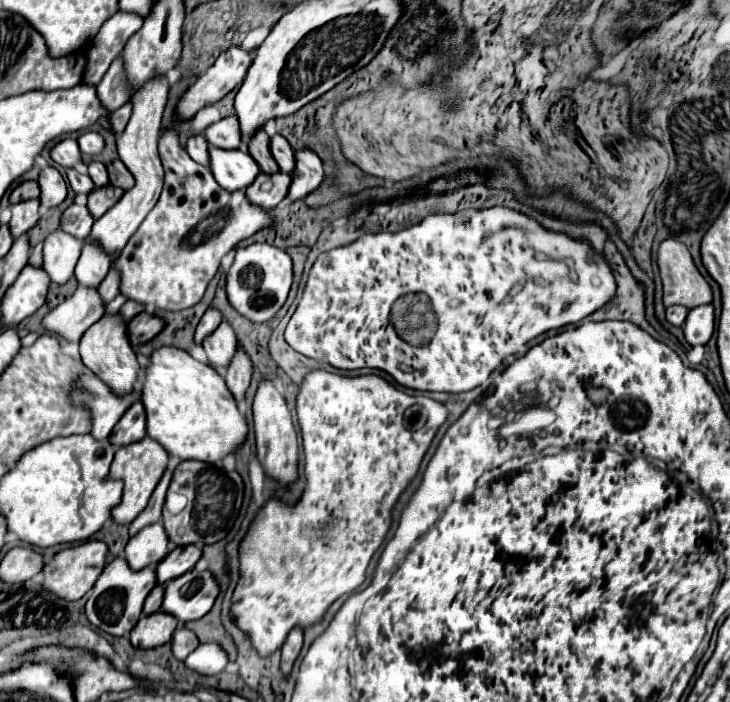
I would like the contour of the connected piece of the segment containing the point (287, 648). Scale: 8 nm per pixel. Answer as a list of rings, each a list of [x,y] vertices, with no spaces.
[[[296,627],[296,629],[292,629],[292,633],[288,635],[288,639],[282,647],[280,669],[282,669],[284,677],[288,677],[292,673],[292,667],[294,667],[296,657],[300,655],[300,649],[302,649],[302,631],[300,631],[300,627]]]

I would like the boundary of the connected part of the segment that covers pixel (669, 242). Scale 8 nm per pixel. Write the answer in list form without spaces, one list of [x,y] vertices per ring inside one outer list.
[[[666,239],[658,249],[658,267],[660,277],[664,283],[664,305],[686,305],[688,309],[694,309],[698,305],[712,301],[712,287],[704,279],[704,275],[698,271],[688,247],[684,243],[678,243],[678,239]]]

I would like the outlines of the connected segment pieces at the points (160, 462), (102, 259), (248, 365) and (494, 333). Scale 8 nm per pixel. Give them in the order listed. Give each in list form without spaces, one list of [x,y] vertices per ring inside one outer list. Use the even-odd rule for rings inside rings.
[[[144,437],[142,441],[130,443],[130,445],[120,447],[116,451],[112,467],[110,467],[110,473],[108,473],[108,479],[120,479],[124,483],[122,501],[112,511],[112,519],[116,523],[128,525],[132,519],[136,519],[140,515],[140,511],[148,505],[148,499],[150,499],[156,483],[160,481],[166,465],[168,465],[168,453],[166,453],[166,449],[158,441],[154,441],[150,437]]]
[[[84,243],[82,255],[76,263],[74,277],[82,287],[98,287],[110,269],[110,255],[94,243]]]
[[[238,349],[232,363],[228,365],[228,373],[224,377],[230,393],[234,395],[234,399],[238,403],[244,399],[244,393],[250,385],[250,375],[252,375],[252,361],[244,351]]]
[[[502,205],[488,207],[488,209],[464,209],[464,211],[458,211],[456,217],[454,217],[454,213],[430,213],[420,223],[410,225],[404,231],[398,231],[398,233],[390,233],[390,231],[368,233],[368,235],[362,235],[360,239],[356,239],[350,245],[336,247],[336,249],[322,253],[314,261],[314,265],[308,273],[308,281],[306,281],[302,299],[300,299],[284,335],[286,335],[288,345],[292,349],[296,349],[298,353],[302,353],[310,359],[316,359],[316,361],[326,361],[326,363],[330,363],[338,369],[362,369],[362,367],[382,369],[382,371],[390,373],[404,387],[412,387],[412,389],[420,389],[420,391],[462,393],[462,391],[470,391],[474,387],[480,387],[506,357],[516,355],[534,337],[538,337],[538,335],[542,335],[550,329],[560,329],[564,325],[578,323],[584,317],[588,317],[590,313],[604,307],[610,299],[614,299],[614,289],[616,289],[616,279],[614,279],[614,273],[608,265],[608,259],[602,253],[596,253],[586,239],[570,239],[564,233],[550,231],[550,229],[546,231],[540,223],[536,223],[534,219],[528,219],[528,215],[524,215],[516,209],[502,207]],[[396,333],[402,339],[410,339],[410,343],[426,343],[426,339],[432,339],[432,337],[434,339],[426,347],[410,347],[410,343],[402,343],[402,339]]]

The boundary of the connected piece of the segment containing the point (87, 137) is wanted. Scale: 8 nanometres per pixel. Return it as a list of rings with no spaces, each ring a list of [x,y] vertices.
[[[90,131],[78,137],[78,145],[80,145],[80,151],[86,155],[100,155],[104,151],[104,137],[100,133]]]

